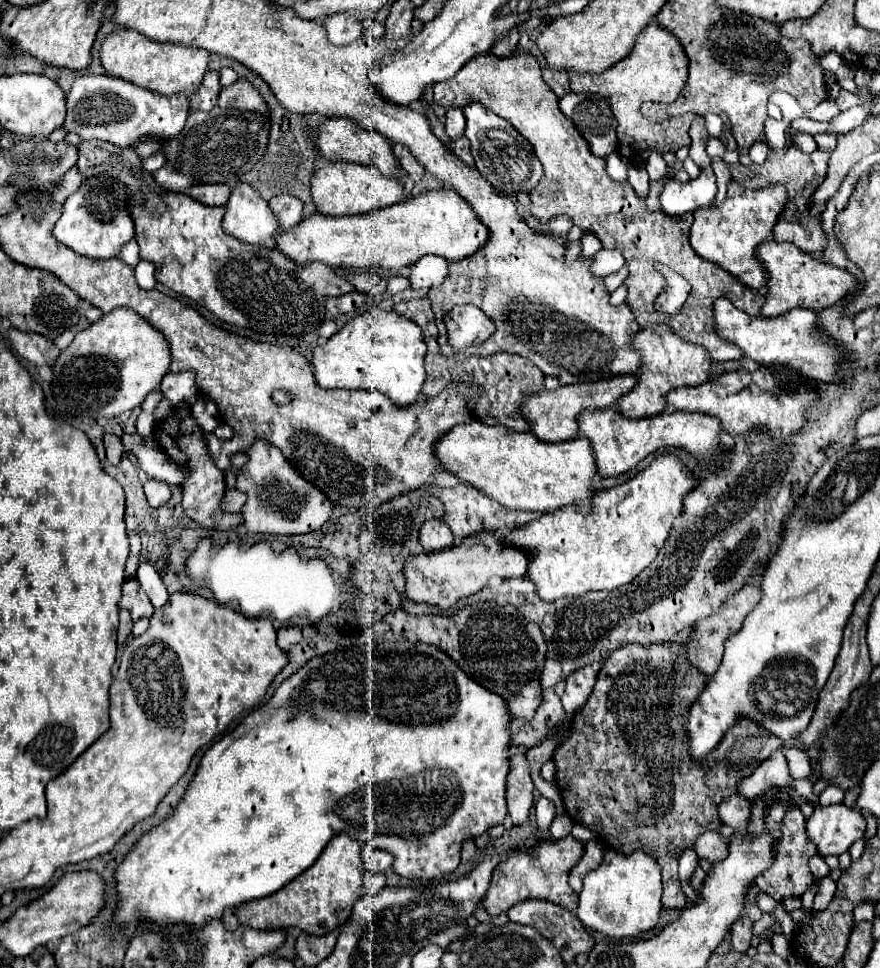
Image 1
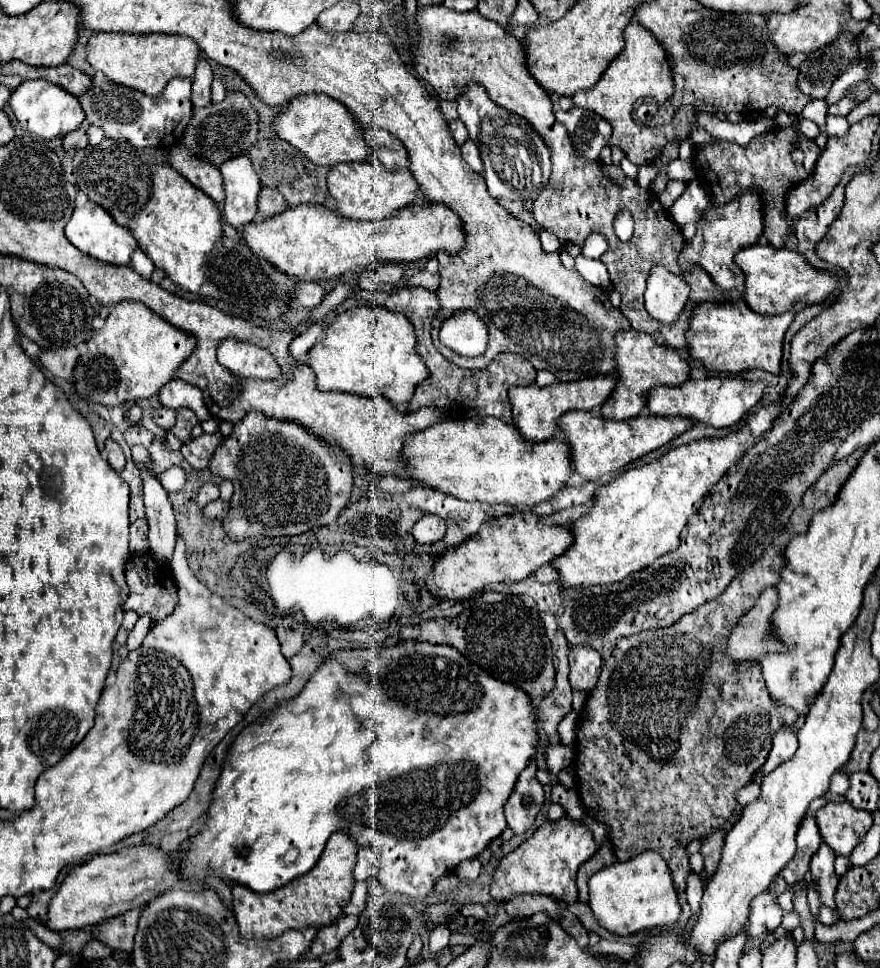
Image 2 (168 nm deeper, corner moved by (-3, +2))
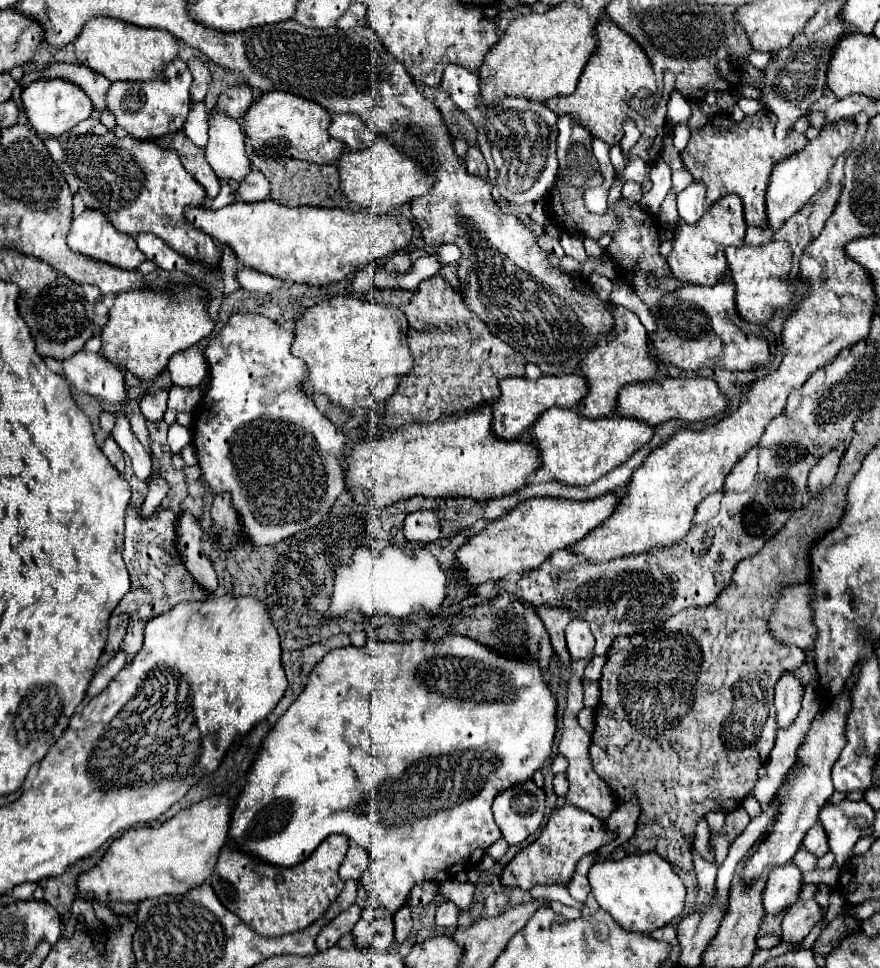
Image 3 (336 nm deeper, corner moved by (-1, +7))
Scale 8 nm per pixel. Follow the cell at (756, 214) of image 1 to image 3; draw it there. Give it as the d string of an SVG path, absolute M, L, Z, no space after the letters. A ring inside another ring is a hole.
M735 194L723 196L723 200L717 200L715 204L711 204L697 224L679 222L679 226L675 228L673 250L667 256L671 274L685 284L701 284L701 286L717 284L727 276L727 270L729 270L725 248L743 246L745 230L747 230L747 224L743 216L743 202Z

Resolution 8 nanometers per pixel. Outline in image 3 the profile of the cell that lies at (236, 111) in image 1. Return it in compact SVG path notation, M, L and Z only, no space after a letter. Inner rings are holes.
M239 86L239 88L229 88L229 90L225 90L225 92L219 96L215 108L217 108L219 112L225 112L225 114L227 114L229 118L233 118L233 120L241 120L243 114L247 112L247 108L251 106L251 102L253 102L253 92L251 92L251 88Z

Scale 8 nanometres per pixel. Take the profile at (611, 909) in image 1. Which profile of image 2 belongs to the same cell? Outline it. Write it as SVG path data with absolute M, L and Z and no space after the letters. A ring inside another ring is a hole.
M645 851L631 861L617 861L597 871L589 879L589 907L597 923L617 935L631 935L655 927L671 927L677 923L681 913L671 871L665 859L655 851Z

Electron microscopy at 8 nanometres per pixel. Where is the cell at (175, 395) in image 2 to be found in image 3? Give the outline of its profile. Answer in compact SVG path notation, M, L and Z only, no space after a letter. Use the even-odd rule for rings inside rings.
M169 386L165 388L159 388L159 392L153 392L153 394L145 394L139 402L141 406L141 414L155 422L155 420L163 420L163 414L165 414L165 408L167 408L167 396L169 394Z

